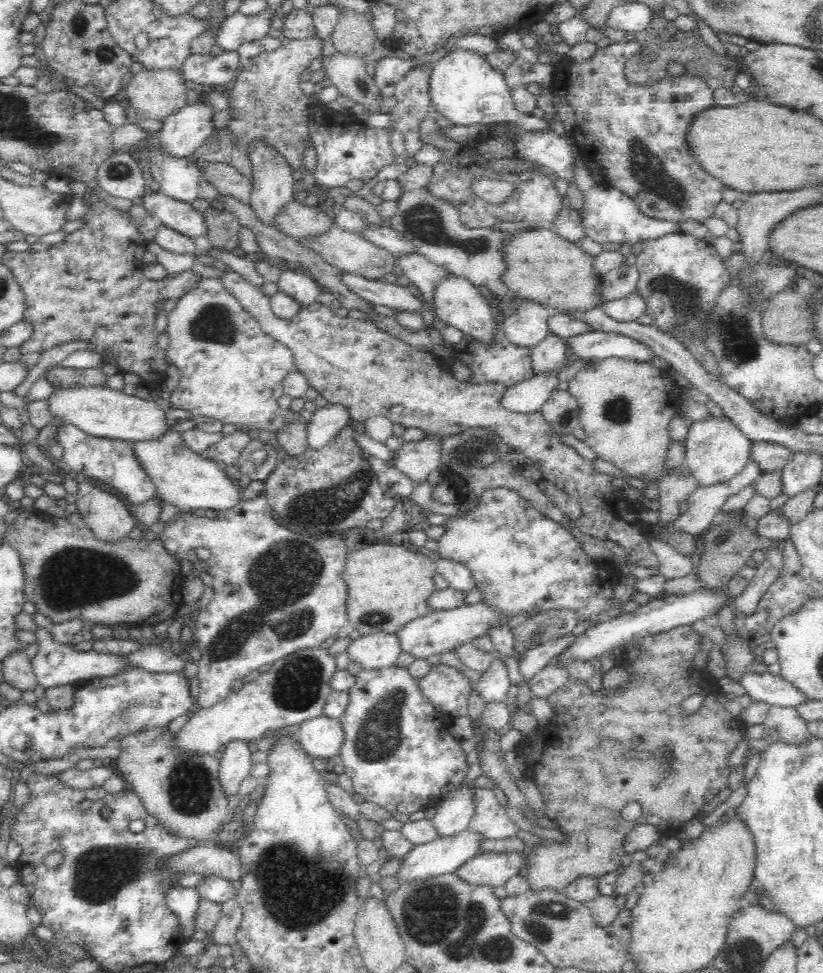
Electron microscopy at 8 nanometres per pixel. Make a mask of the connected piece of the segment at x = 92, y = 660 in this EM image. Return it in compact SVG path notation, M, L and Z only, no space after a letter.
M49 629L38 632L39 648L38 654L32 660L34 672L38 677L38 682L45 690L56 688L56 686L76 685L80 681L91 681L96 678L114 678L114 676L124 676L130 673L135 666L130 661L128 654L122 652L80 652L70 643L62 643L54 639L54 633Z

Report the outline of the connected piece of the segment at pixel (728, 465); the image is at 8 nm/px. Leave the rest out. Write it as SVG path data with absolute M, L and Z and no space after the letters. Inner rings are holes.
M708 413L704 418L687 422L683 437L686 463L694 471L694 479L698 484L720 482L737 473L751 455L754 444L729 416L714 416L712 413Z

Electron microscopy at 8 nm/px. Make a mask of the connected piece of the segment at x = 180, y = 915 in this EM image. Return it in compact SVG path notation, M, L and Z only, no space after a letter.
M176 886L166 894L166 904L176 915L181 936L192 939L196 932L196 914L200 906L201 896L196 887Z

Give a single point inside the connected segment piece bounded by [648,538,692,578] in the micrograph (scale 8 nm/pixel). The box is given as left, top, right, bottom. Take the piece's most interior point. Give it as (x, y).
(670, 564)

